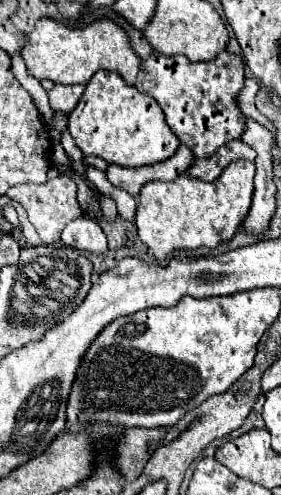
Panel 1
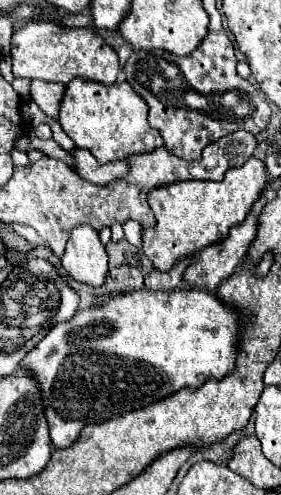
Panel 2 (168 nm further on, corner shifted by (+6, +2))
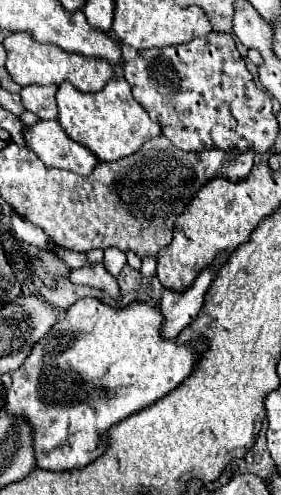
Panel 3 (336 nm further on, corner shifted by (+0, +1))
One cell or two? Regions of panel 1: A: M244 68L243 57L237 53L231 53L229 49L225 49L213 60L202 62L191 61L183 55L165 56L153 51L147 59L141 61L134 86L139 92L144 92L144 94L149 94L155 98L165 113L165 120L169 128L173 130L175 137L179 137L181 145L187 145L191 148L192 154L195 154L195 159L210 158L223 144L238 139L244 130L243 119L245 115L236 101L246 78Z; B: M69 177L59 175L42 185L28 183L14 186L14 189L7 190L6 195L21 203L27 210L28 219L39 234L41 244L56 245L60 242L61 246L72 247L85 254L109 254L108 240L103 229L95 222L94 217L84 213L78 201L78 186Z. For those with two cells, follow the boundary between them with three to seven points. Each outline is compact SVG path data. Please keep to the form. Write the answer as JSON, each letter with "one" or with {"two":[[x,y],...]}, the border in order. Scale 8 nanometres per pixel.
{"A":"one","B":{"two":[[83,213],[74,217],[62,229],[59,237],[60,241]]}}

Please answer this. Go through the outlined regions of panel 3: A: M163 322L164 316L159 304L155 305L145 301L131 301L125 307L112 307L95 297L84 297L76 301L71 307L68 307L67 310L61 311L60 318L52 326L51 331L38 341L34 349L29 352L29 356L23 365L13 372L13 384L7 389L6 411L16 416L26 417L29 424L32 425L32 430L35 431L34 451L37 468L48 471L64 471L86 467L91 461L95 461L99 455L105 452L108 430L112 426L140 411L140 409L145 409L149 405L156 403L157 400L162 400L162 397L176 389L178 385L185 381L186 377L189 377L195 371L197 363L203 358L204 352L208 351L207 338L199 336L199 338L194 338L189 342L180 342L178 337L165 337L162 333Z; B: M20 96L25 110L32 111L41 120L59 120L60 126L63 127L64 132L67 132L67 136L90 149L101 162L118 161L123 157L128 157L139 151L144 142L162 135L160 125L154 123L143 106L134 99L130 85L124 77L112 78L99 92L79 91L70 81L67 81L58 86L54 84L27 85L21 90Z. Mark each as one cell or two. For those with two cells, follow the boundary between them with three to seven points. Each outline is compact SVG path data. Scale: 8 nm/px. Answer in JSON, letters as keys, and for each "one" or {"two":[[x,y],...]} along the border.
{"A":"one","B":{"two":[[58,86],[55,94],[58,119]]}}

